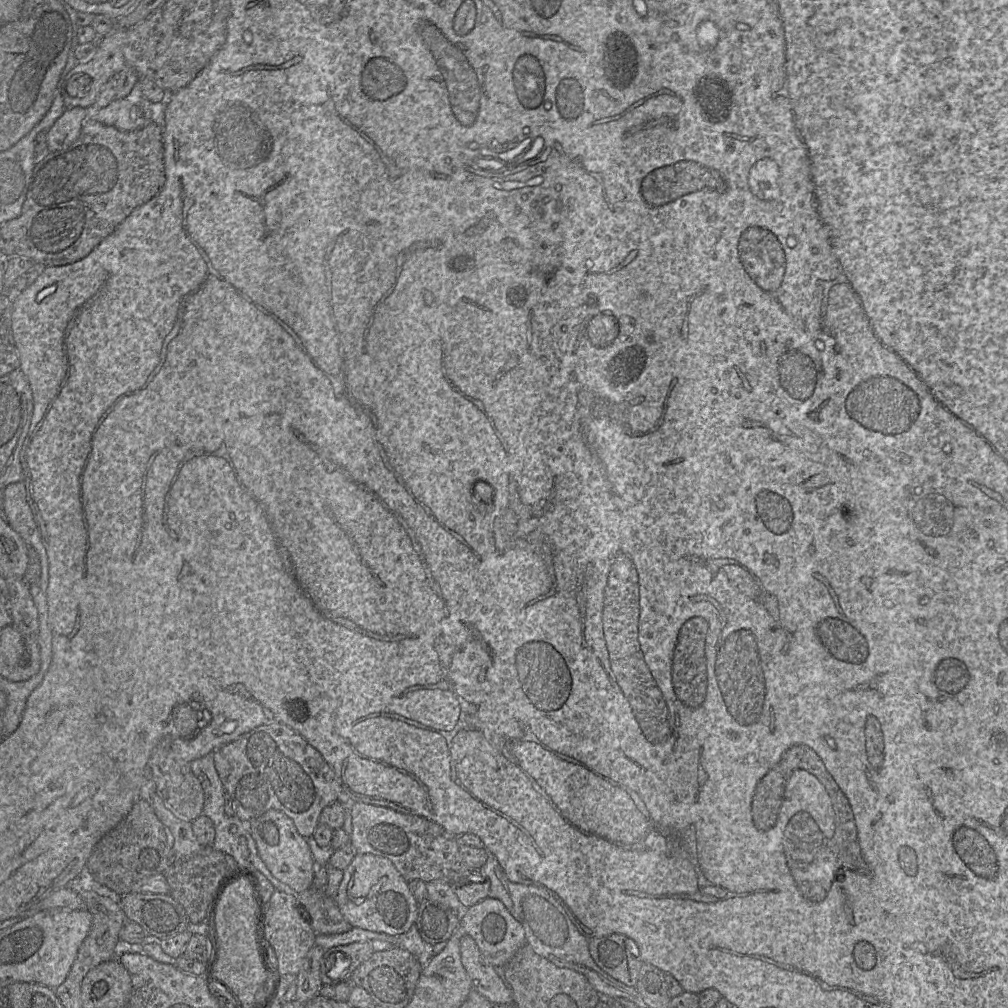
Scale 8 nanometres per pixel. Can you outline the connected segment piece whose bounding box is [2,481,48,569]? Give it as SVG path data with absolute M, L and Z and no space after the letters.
M24 481L9 484L4 490L2 515L40 557L41 569L48 567L48 556L42 542L40 530L26 498Z

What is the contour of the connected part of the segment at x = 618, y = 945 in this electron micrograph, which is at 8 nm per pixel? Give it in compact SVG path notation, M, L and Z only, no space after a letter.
M619 933L592 938L588 940L588 949L602 971L627 986L635 986L644 962L631 954L625 946L625 939L630 938Z

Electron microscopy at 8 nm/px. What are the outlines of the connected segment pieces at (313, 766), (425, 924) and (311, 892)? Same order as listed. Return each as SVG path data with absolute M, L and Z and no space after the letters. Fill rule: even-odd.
M282 723L258 726L223 745L213 754L215 768L226 794L232 800L236 816L246 824L264 812L275 809L292 819L301 836L309 838L319 824L319 816L323 808L337 801L342 791L332 767L324 760L321 753L299 733Z
M426 898L418 903L415 925L421 938L435 945L450 939L459 925L461 914L444 904Z
M311 887L295 894L295 899L301 907L302 916L310 923L316 935L339 934L353 928L343 917L336 900L329 897L325 890Z

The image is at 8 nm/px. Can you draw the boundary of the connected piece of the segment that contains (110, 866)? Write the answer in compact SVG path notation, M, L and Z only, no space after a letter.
M138 798L127 816L95 845L86 868L100 884L118 895L134 892L134 886L149 876L164 873L175 861L171 836L150 803Z

